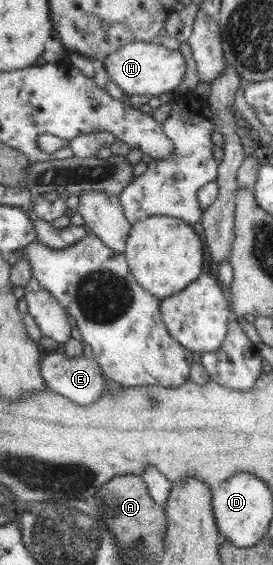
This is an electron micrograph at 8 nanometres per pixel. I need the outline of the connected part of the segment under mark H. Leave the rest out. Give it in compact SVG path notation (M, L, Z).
M158 41L133 42L122 45L101 62L109 80L115 82L127 97L131 95L155 96L175 89L185 77L185 58L179 50L171 51Z

